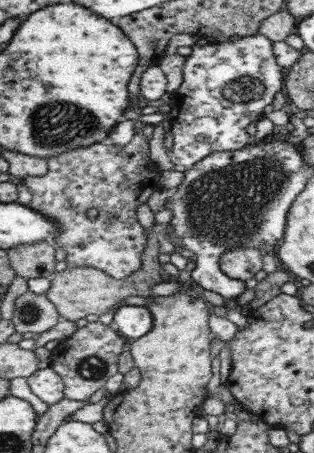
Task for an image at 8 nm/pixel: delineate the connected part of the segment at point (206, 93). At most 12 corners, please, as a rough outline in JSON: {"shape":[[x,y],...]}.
{"shape":[[259,34],[199,41],[170,95],[188,168],[252,141],[281,87]]}

